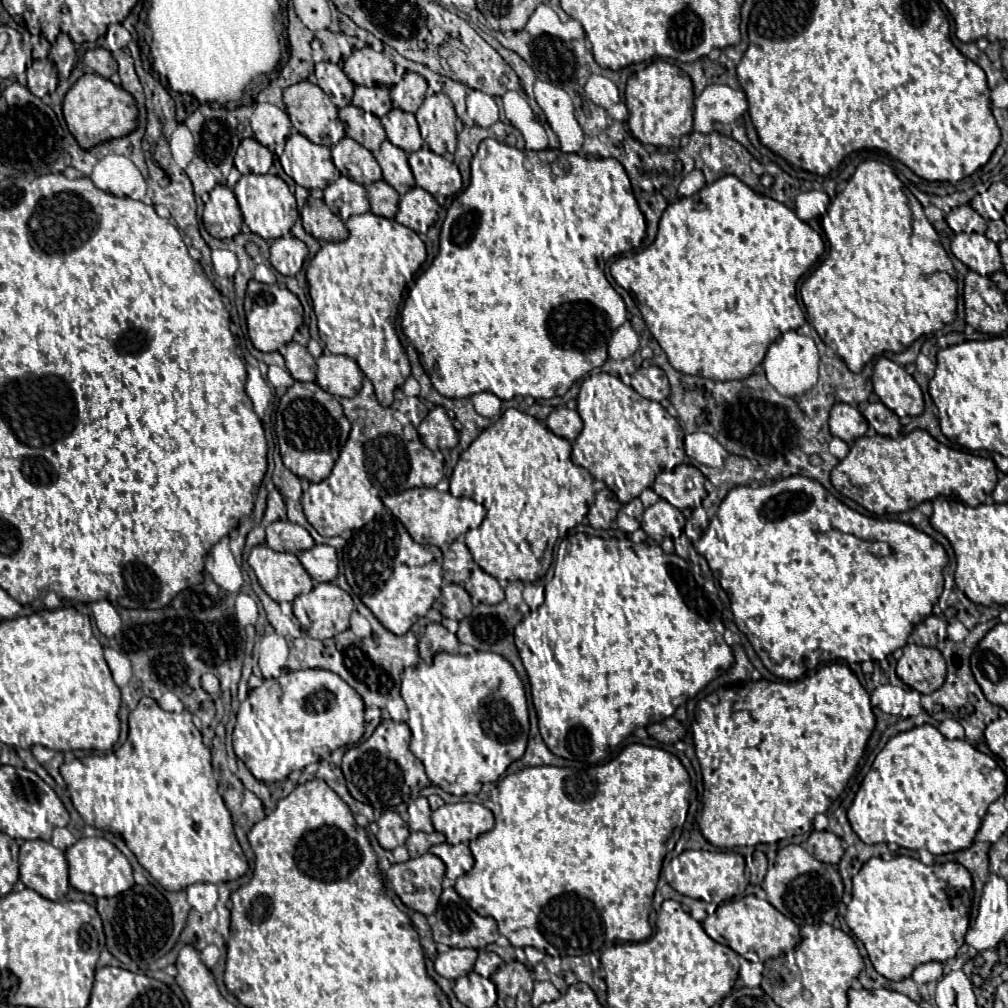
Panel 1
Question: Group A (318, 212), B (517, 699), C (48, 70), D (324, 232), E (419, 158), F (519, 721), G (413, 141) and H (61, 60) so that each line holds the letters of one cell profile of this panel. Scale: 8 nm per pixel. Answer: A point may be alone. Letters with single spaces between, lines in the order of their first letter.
A D
B F
C
E
G
H

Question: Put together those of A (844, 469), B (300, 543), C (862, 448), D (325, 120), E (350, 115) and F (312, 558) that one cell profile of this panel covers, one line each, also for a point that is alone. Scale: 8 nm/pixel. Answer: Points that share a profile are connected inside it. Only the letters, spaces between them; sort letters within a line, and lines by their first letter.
A C
B
D
E
F

